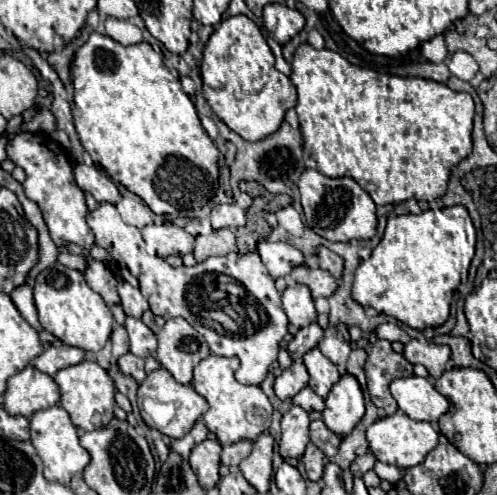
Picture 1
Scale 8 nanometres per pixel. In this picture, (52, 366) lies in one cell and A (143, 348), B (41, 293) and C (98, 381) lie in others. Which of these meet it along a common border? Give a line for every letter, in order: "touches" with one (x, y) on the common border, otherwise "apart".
A: apart
B: touches (74, 346)
C: touches (67, 366)

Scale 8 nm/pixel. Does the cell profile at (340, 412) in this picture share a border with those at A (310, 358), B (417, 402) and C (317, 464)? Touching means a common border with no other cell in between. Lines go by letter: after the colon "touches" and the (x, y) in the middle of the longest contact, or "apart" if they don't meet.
A: touches (332, 387)
B: apart
C: apart

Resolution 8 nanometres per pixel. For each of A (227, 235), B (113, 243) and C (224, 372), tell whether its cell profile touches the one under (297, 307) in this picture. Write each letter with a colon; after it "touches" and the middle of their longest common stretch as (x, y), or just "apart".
A: apart
B: touches (283, 308)
C: apart

